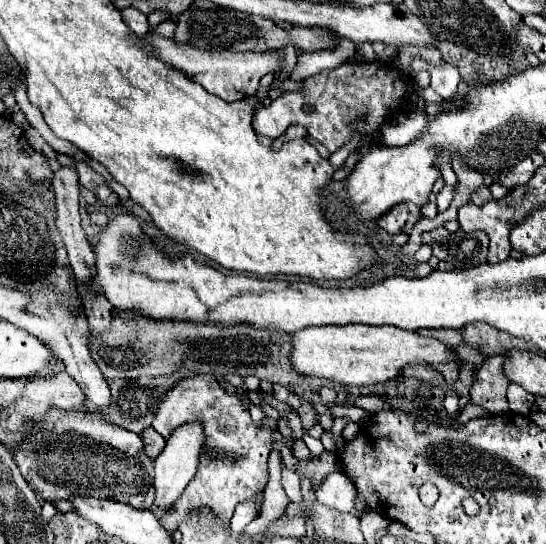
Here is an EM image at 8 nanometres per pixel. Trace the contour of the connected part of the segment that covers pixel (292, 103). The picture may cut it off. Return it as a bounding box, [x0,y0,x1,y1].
[252,62,410,154]

